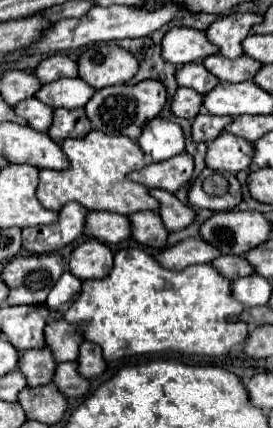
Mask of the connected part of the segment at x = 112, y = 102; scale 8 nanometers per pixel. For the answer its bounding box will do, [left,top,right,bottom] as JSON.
[86,80,166,140]

